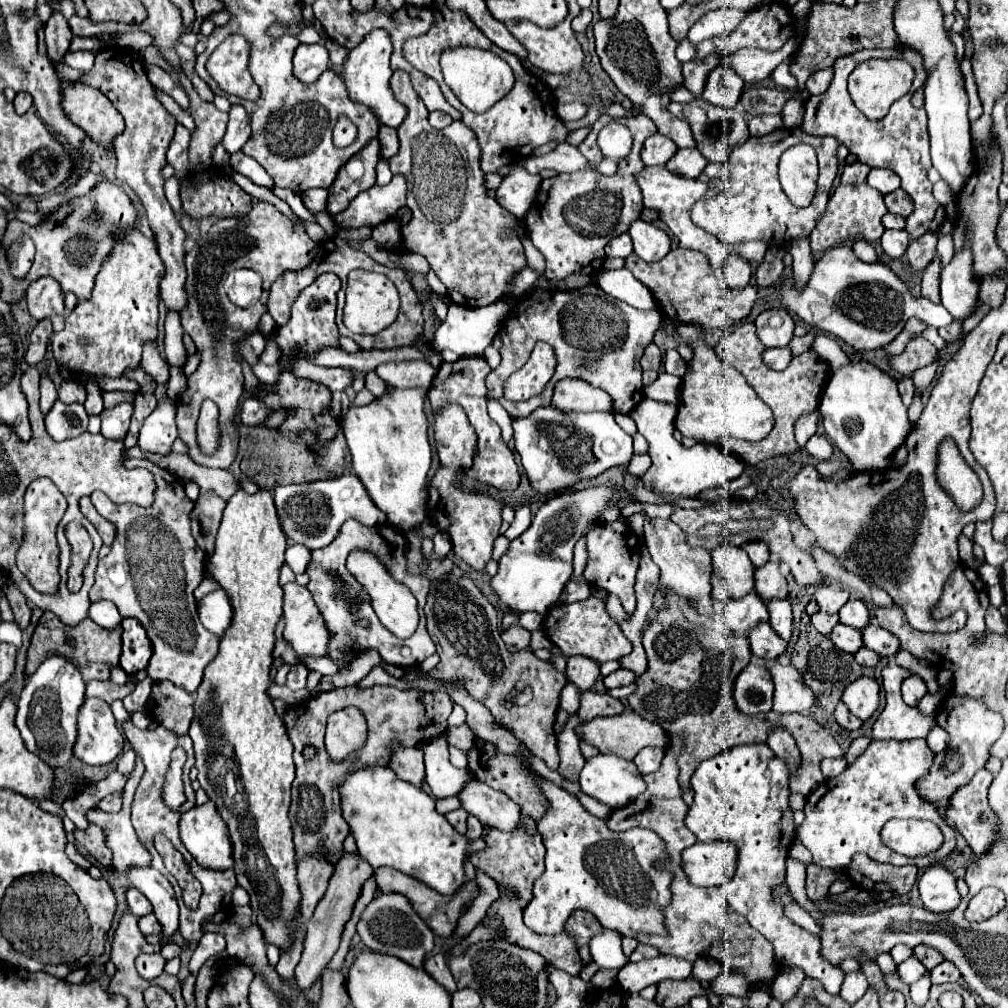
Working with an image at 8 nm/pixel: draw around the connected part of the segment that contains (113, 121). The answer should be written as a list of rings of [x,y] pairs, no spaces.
[[[61,80],[63,110],[101,146],[113,146],[113,140],[123,132],[123,118],[115,106],[99,90],[75,82]]]

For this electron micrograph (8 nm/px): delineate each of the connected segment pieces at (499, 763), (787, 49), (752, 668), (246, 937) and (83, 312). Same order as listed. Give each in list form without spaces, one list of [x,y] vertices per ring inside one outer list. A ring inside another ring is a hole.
[[[475,742],[475,746],[469,750],[469,770],[471,774],[485,782],[487,786],[495,786],[501,792],[505,792],[507,796],[515,798],[517,804],[523,808],[523,818],[529,814],[535,820],[541,818],[541,814],[545,814],[547,810],[547,802],[545,796],[539,792],[535,778],[531,774],[527,774],[527,770],[523,768],[523,764],[515,758],[515,756],[505,756],[501,754],[493,744],[483,744],[483,742]]]
[[[789,40],[783,50],[777,52],[765,52],[765,50],[753,50],[753,48],[743,48],[737,50],[735,54],[723,56],[721,64],[731,66],[745,82],[763,82],[769,78],[769,74],[789,56],[797,50],[797,42]]]
[[[749,662],[735,680],[733,700],[747,716],[769,712],[773,704],[773,680],[769,670]]]
[[[207,922],[207,926],[203,926],[203,932],[223,934],[227,940],[227,954],[231,958],[237,958],[237,960],[245,958],[247,964],[253,964],[255,972],[263,972],[267,976],[267,982],[273,986],[275,992],[281,992],[285,998],[293,996],[291,986],[285,986],[281,982],[279,974],[271,966],[267,966],[269,964],[267,956],[265,956],[267,944],[265,944],[263,932],[259,932],[257,924],[251,924],[249,928],[241,928],[233,922],[221,922],[221,924]]]
[[[139,224],[125,228],[95,276],[91,298],[77,302],[65,318],[63,330],[51,336],[57,364],[75,374],[111,378],[125,376],[127,368],[135,370],[141,364],[141,344],[159,336],[159,280],[163,270],[155,238],[147,236]]]

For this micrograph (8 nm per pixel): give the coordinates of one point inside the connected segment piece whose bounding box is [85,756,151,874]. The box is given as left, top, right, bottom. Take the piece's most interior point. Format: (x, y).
(127, 851)

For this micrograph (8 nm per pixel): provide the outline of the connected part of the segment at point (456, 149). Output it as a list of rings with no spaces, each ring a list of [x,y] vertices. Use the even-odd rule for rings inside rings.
[[[401,70],[393,72],[391,88],[395,92],[395,98],[401,104],[405,104],[409,110],[403,124],[397,128],[399,142],[401,142],[399,154],[389,160],[391,172],[394,175],[400,173],[404,175],[407,179],[407,186],[409,186],[407,206],[411,208],[413,218],[407,226],[403,226],[403,238],[407,242],[407,250],[417,252],[427,258],[431,270],[447,286],[447,296],[451,298],[451,302],[461,304],[461,306],[471,306],[471,308],[493,304],[507,292],[507,282],[527,264],[521,240],[511,238],[511,234],[509,238],[507,234],[503,234],[507,232],[507,228],[511,230],[511,226],[515,226],[515,216],[503,210],[503,206],[499,206],[495,198],[487,196],[485,178],[479,168],[481,148],[477,144],[475,134],[463,122],[453,122],[451,126],[441,128],[441,130],[431,128],[427,120],[429,112],[423,100],[419,98],[419,94],[413,90],[407,72],[401,72]],[[417,200],[427,200],[427,216],[421,212]]]

